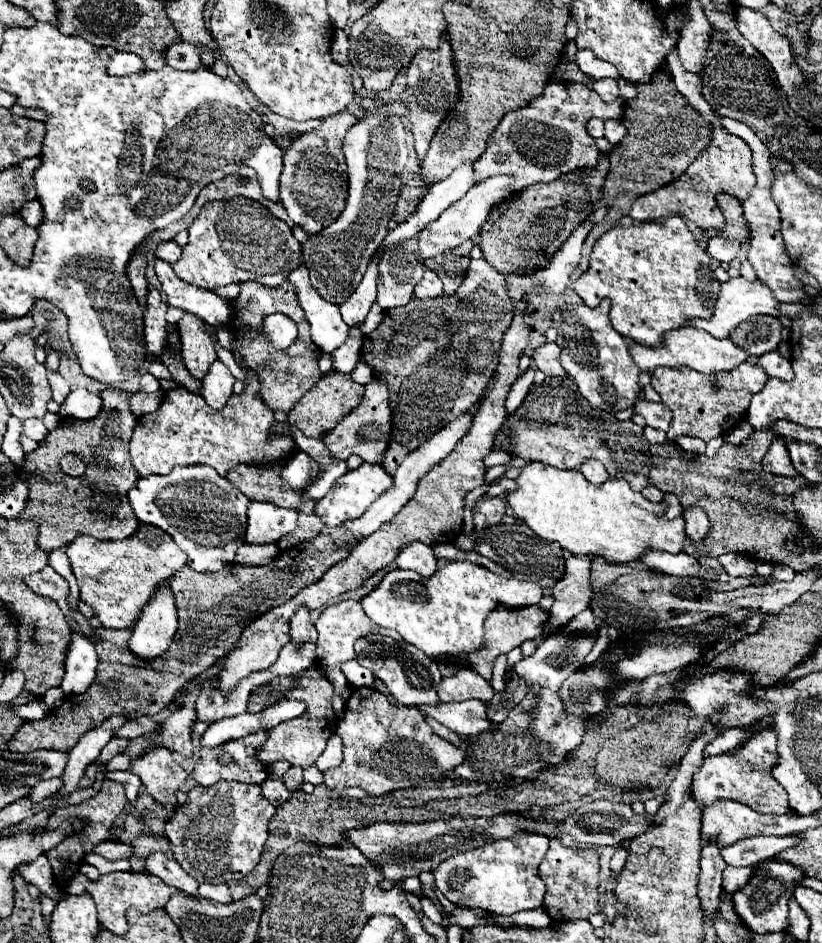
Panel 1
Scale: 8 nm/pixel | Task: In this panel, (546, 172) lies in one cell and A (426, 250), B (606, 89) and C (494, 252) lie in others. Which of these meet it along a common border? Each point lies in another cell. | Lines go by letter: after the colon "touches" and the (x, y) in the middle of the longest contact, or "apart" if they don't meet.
A: touches (500, 176)
B: touches (599, 95)
C: touches (560, 175)

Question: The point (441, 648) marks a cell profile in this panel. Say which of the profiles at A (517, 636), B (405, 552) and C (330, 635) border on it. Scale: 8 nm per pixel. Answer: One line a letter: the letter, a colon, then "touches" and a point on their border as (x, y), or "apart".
A: touches (486, 617)
B: touches (416, 572)
C: touches (379, 624)

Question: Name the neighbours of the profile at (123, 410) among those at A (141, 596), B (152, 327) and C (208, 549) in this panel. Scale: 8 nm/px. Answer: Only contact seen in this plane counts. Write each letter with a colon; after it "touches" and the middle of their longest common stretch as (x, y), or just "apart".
A: touches (103, 539)
B: apart
C: touches (131, 504)

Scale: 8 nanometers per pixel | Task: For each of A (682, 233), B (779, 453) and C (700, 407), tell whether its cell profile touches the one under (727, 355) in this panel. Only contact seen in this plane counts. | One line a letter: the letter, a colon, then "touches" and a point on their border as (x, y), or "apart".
A: touches (661, 340)
B: apart
C: touches (695, 369)

